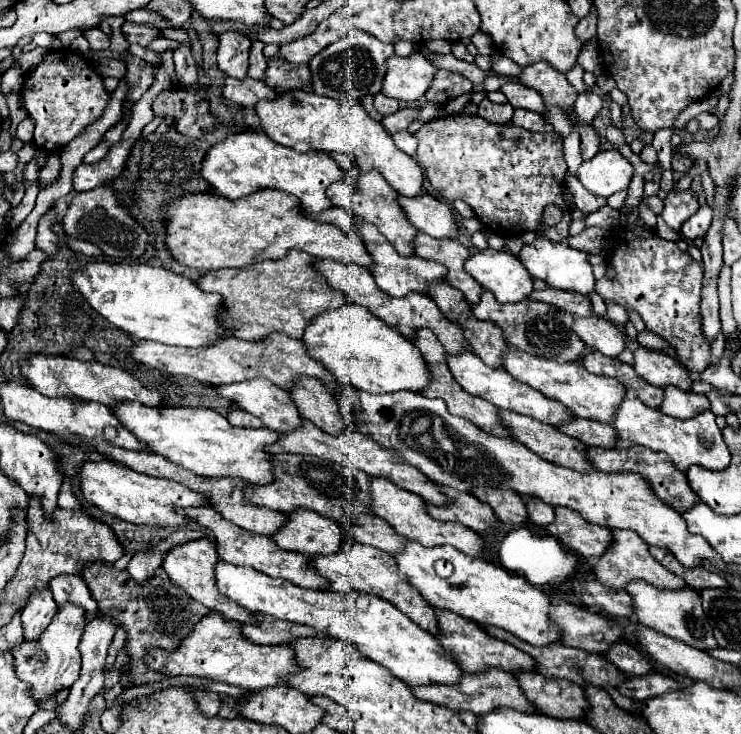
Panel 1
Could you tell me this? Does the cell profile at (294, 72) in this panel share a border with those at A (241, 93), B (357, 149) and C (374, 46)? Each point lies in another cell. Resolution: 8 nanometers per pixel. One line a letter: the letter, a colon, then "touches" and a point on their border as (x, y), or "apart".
A: touches (268, 85)
B: touches (292, 89)
C: touches (310, 73)

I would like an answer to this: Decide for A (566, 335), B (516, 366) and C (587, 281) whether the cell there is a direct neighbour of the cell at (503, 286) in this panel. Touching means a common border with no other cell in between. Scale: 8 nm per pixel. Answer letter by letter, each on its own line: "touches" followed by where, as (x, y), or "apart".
A: touches (501, 301)
B: apart
C: touches (525, 267)

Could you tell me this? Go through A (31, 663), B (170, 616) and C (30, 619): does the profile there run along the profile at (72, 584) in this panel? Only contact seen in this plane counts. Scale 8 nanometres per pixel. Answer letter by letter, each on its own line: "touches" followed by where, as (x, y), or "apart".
A: touches (76, 605)
B: touches (90, 593)
C: touches (53, 597)

